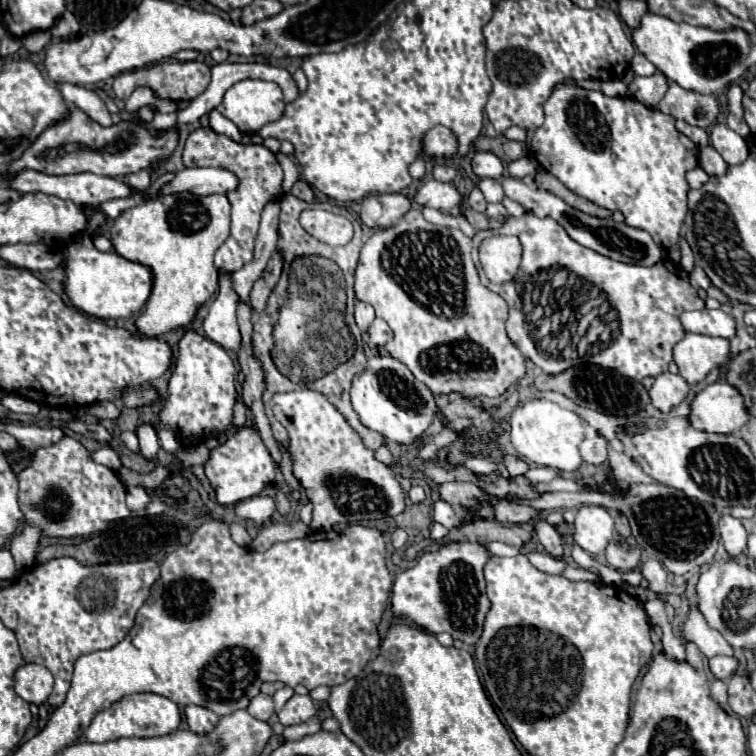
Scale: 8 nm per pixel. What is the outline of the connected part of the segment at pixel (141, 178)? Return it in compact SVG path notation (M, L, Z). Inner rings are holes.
M142 170L142 172L136 172L136 174L126 174L122 178L122 182L126 186L132 186L132 190L146 190L150 186L150 172Z

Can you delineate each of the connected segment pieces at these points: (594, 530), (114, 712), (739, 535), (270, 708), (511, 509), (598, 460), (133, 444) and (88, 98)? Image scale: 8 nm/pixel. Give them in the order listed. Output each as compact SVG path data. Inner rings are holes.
M580 506L574 522L574 542L586 552L598 556L612 540L614 520L602 506Z
M140 692L140 694L130 694L124 696L120 702L116 702L112 708L102 710L94 716L92 724L84 732L88 742L108 742L124 736L136 736L136 738L150 738L150 736L164 736L176 730L182 722L180 708L166 696L150 694L150 692Z
M722 516L720 518L720 532L722 532L722 542L724 542L724 548L728 550L728 554L738 556L746 548L748 532L738 518Z
M258 694L256 698L252 698L252 702L248 704L248 712L258 718L258 720L270 720L274 714L274 702L270 696L266 694Z
M502 498L496 504L496 520L502 524L524 524L534 518L538 518L538 510L530 506L520 506L520 504L508 502L506 498Z
M598 434L586 436L584 442L580 444L580 454L582 454L582 460L586 464L602 466L608 460L608 442L606 442L606 438L602 438Z
M126 430L126 432L122 432L122 442L126 444L126 448L130 450L130 452L134 452L134 454L138 454L140 452L140 446L138 446L138 436L136 436L136 432L132 432L132 430Z
M56 82L56 88L60 90L60 94L68 102L68 106L76 106L76 108L84 110L94 122L98 122L102 126L112 124L110 112L106 110L104 102L96 96L94 90L84 88L84 86L76 86L76 84L68 84L68 82Z

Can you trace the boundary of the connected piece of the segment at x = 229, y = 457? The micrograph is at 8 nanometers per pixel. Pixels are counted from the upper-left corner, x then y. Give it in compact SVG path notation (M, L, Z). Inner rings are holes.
M242 428L234 436L230 436L222 446L210 450L210 458L204 464L206 476L216 490L216 498L224 506L232 506L244 498L258 496L268 484L275 480L274 460L260 440L258 432L252 428Z

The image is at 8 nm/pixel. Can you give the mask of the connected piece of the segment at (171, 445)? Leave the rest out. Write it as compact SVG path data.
M160 428L158 438L160 438L160 444L162 444L162 448L165 451L174 453L177 450L177 442L179 442L179 440L174 432L170 432L170 430L166 430L166 428Z

